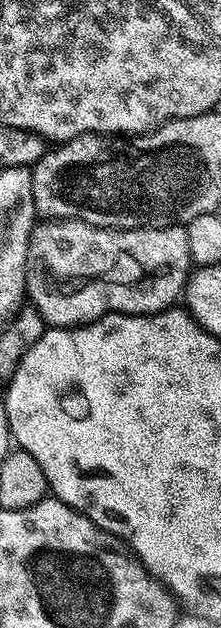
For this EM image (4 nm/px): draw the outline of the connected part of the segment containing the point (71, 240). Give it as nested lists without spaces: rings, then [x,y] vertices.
[[[62,219],[60,221],[41,221],[36,224],[27,245],[27,265],[25,266],[25,294],[28,302],[36,309],[49,327],[82,327],[84,323],[93,323],[105,315],[154,315],[160,311],[168,311],[173,303],[182,298],[185,284],[191,274],[191,260],[187,249],[187,233],[185,227],[131,227],[128,229],[110,229],[92,227],[78,219]]]

